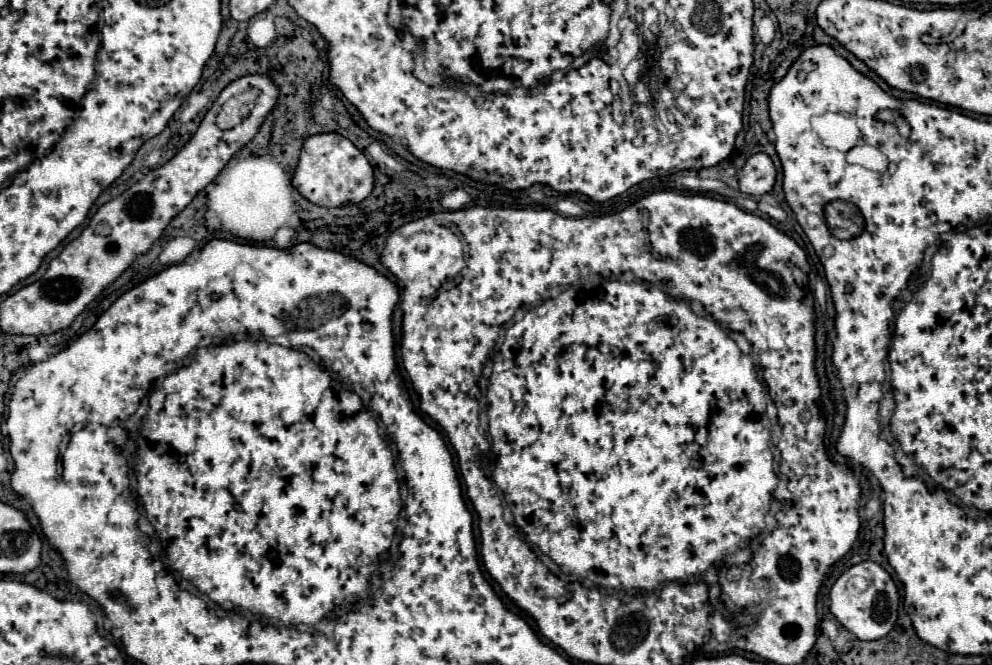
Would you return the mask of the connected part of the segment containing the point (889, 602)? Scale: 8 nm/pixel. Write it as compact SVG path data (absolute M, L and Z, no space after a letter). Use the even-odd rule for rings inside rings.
M871 560L855 564L845 574L841 574L837 578L837 582L833 584L829 596L831 596L831 604L829 604L831 614L849 632L853 632L859 640L879 640L879 638L887 636L891 632L891 628L895 626L895 622L897 622L897 612L899 612L899 590L897 590L897 584L893 582L891 574L885 568L881 568L879 564L875 564ZM855 576L867 580L867 588L865 590L853 592L849 588L849 580L855 578Z

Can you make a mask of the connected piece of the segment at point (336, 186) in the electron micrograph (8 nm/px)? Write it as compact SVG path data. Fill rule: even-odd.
M337 132L315 134L309 136L301 148L293 186L317 206L331 208L343 204L359 204L373 192L373 168L363 152L345 136Z

